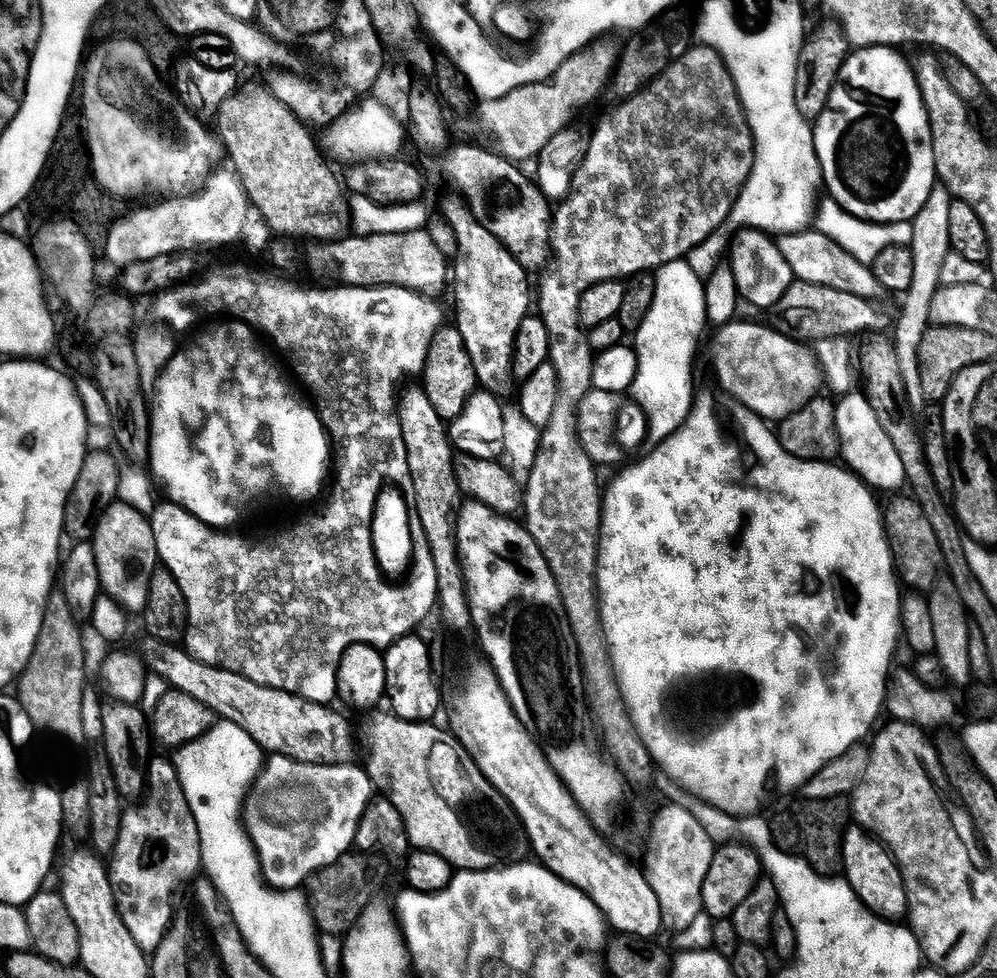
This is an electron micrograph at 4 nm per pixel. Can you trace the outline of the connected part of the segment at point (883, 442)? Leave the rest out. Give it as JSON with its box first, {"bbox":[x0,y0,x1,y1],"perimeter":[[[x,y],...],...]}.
{"bbox":[832,390,906,492],"perimeter":[[[860,390],[843,395],[834,408],[832,423],[843,465],[877,491],[894,492],[904,488],[906,481],[904,464],[895,445],[881,424],[875,403]]]}

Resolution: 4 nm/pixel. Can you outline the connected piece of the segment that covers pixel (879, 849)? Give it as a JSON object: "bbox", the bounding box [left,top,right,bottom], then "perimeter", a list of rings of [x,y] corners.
{"bbox":[840,824,907,919],"perimeter":[[[852,824],[845,829],[840,862],[851,890],[868,909],[884,918],[903,919],[907,915],[906,889],[893,855],[861,826]]]}

